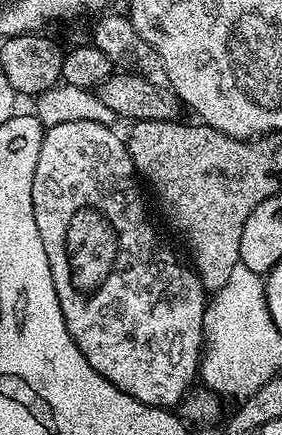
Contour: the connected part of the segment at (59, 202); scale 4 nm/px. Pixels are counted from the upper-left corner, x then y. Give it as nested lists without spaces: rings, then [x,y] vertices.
[[[62,122],[62,126],[47,129],[42,142],[42,150],[38,150],[38,162],[34,170],[32,183],[32,205],[34,206],[34,222],[38,222],[38,234],[42,238],[42,246],[46,246],[46,258],[50,262],[50,274],[54,278],[54,290],[58,294],[60,309],[66,322],[66,330],[70,330],[70,338],[82,350],[86,362],[109,380],[118,390],[130,394],[130,398],[138,398],[138,402],[149,404],[155,408],[171,409],[184,399],[184,393],[193,387],[198,376],[204,347],[204,310],[206,293],[196,269],[184,264],[160,241],[154,225],[148,221],[148,208],[144,205],[144,196],[140,193],[141,181],[134,162],[128,153],[128,145],[116,133],[115,127],[98,122]]]

